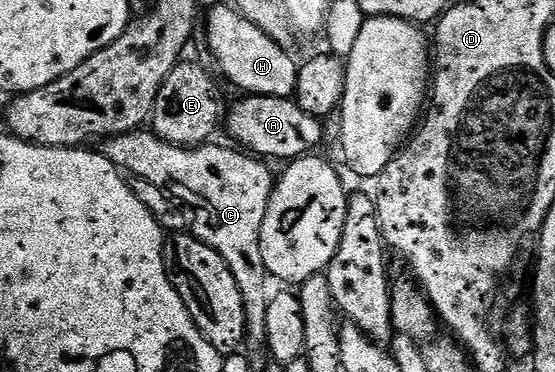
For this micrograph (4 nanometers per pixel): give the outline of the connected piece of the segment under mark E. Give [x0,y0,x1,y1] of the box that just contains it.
[151,61,223,147]

